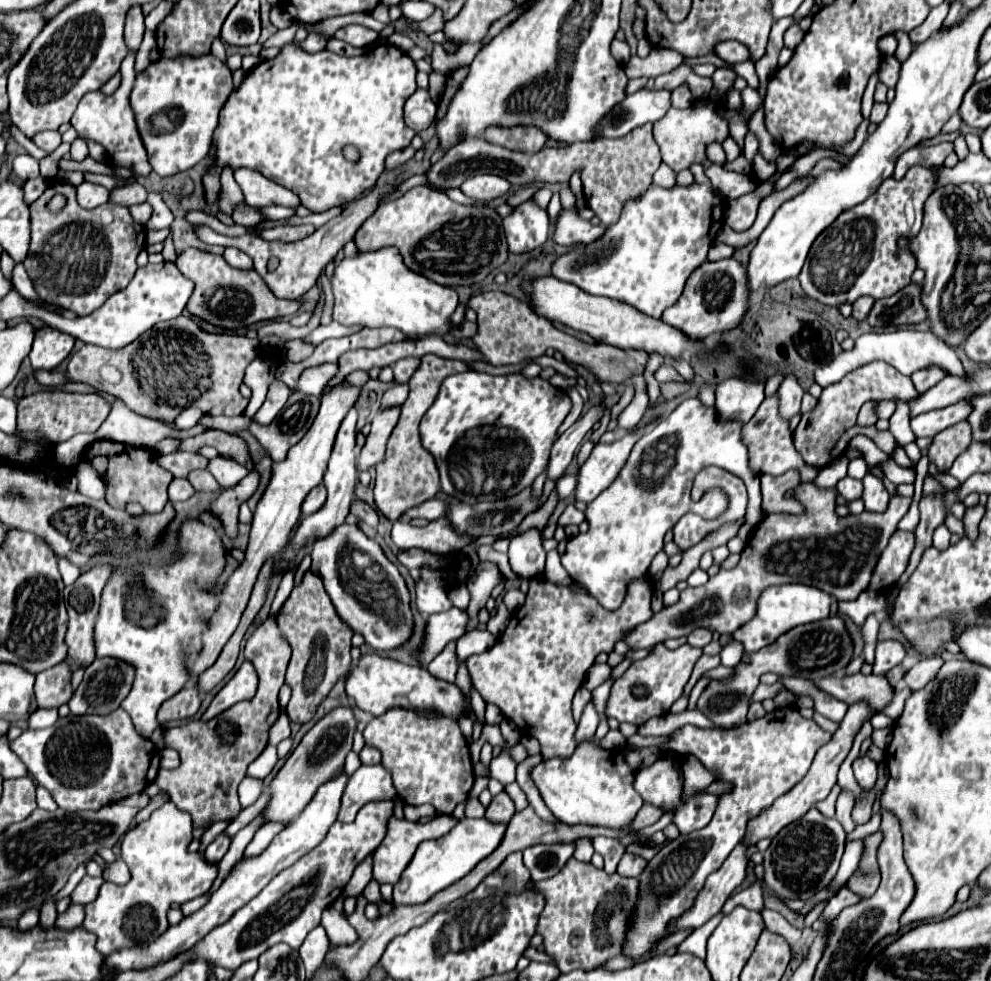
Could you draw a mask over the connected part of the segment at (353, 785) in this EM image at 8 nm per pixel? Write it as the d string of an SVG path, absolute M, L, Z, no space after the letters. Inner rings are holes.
M381 764L361 766L345 786L341 808L339 808L339 820L353 822L357 810L361 810L361 806L365 806L367 802L391 800L393 796L397 796L397 790L391 782L389 772L383 770Z

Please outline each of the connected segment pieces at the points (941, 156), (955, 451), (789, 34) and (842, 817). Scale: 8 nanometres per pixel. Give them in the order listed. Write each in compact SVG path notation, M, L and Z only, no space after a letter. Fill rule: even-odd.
M941 142L941 144L935 144L935 146L927 146L927 148L911 148L897 158L893 178L901 180L907 172L907 168L913 166L913 164L921 164L925 168L941 166L951 152L955 152L953 142Z
M959 422L957 426L951 426L949 430L943 430L933 438L933 444L929 448L929 460L937 464L937 470L947 470L955 458L965 452L971 444L971 426L969 422Z
M791 26L791 28L785 32L785 46L793 50L793 48L803 40L803 36L805 36L805 32L801 32L801 28Z
M848 790L841 791L836 801L835 818L841 823L845 832L852 832L856 825L851 818L851 811L854 804L854 796Z

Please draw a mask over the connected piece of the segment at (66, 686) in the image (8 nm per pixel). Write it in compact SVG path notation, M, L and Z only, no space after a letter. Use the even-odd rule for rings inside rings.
M65 662L43 670L37 674L35 680L35 700L39 708L59 708L61 704L67 704L73 696L71 690L71 674L65 670Z

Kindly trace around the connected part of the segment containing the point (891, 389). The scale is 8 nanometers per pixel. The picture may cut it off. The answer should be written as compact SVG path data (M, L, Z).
M871 362L869 366L861 366L853 372L849 372L843 380L827 386L821 394L821 402L813 412L807 412L801 416L801 422L793 434L793 442L797 452L803 456L805 464L813 464L813 466L827 466L831 460L835 460L841 452L847 450L849 440L855 434L867 434L871 440L875 440L875 444L891 454L895 448L895 438L891 432L877 432L873 426L861 428L857 426L857 414L861 404L865 404L867 400L891 400L897 399L909 402L909 398L915 398L917 390L913 388L911 378L899 374L897 370L893 370L893 366L885 364L885 362Z

